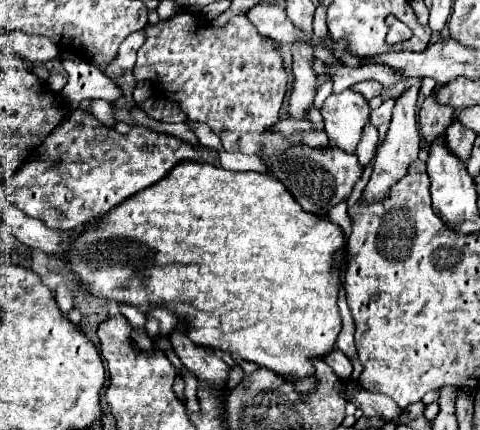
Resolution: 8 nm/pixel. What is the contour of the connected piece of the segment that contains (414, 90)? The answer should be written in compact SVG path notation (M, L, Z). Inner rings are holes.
M415 82L413 86L409 86L399 98L397 98L397 104L393 108L393 120L391 120L391 128L387 132L387 138L385 142L381 144L381 148L377 150L377 160L375 160L375 166L373 166L373 174L371 174L371 180L363 192L363 200L365 202L377 202L385 196L385 192L401 178L405 176L409 164L413 160L417 160L417 154L419 154L419 144L421 144L421 134L419 134L419 128L417 128L417 110L415 110L415 104L417 104L417 96L419 96L419 88L421 84Z

